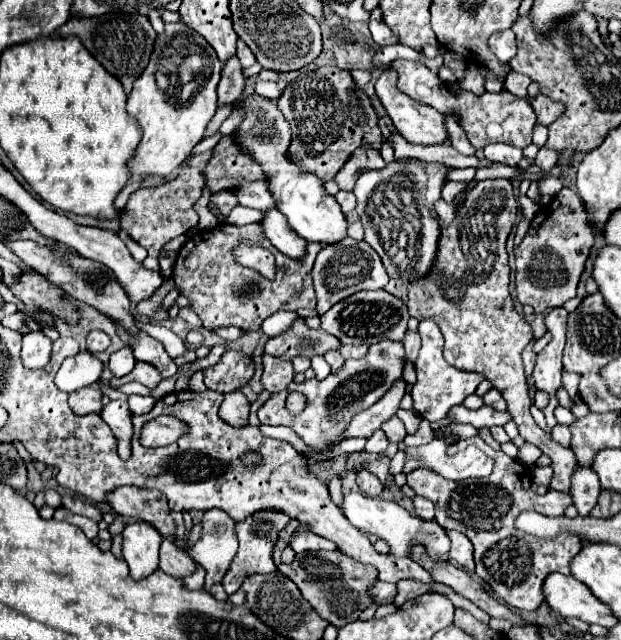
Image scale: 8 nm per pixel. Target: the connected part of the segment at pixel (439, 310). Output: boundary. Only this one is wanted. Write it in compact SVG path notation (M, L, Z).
M509 180L477 182L467 192L463 204L455 206L455 220L449 226L441 224L437 264L433 264L433 268L429 270L429 276L423 276L407 284L407 292L409 292L407 306L413 318L437 322L437 326L445 336L445 360L451 366L459 370L483 374L503 394L503 398L507 400L507 410L513 416L515 424L519 426L519 434L551 458L551 468L553 468L551 488L559 492L569 492L569 480L571 480L573 468L577 468L575 454L569 448L557 444L549 434L545 434L535 424L529 412L531 398L529 398L529 388L523 374L521 352L533 340L533 336L531 336L529 322L521 314L517 314L513 308L513 300L509 294L509 264L507 264L507 250L505 250L505 240L511 232L511 226L515 224L515 216L517 216L517 200L513 196L513 186Z

